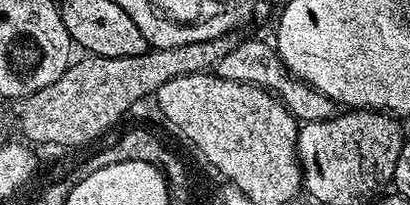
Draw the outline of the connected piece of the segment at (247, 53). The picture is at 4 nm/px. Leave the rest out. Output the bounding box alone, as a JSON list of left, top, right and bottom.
[213,38,337,124]

